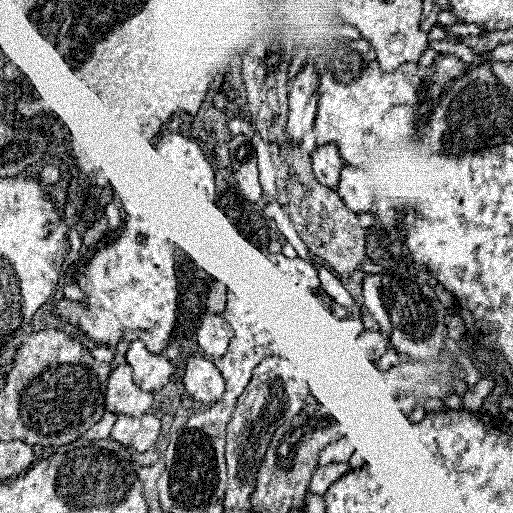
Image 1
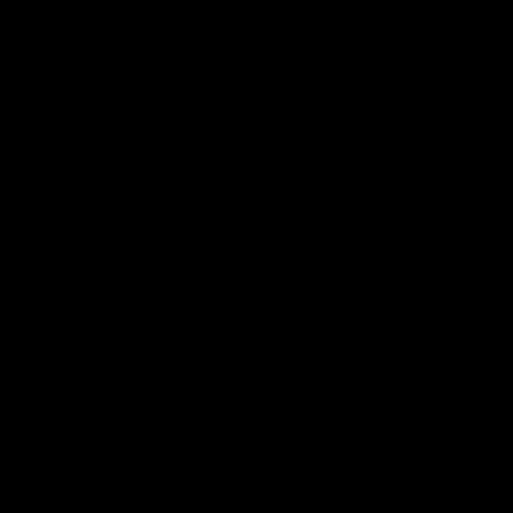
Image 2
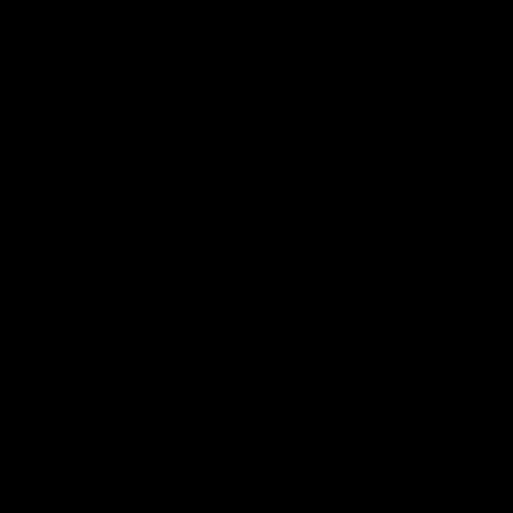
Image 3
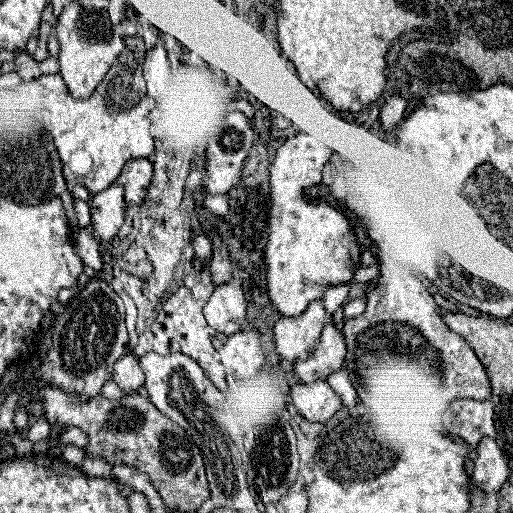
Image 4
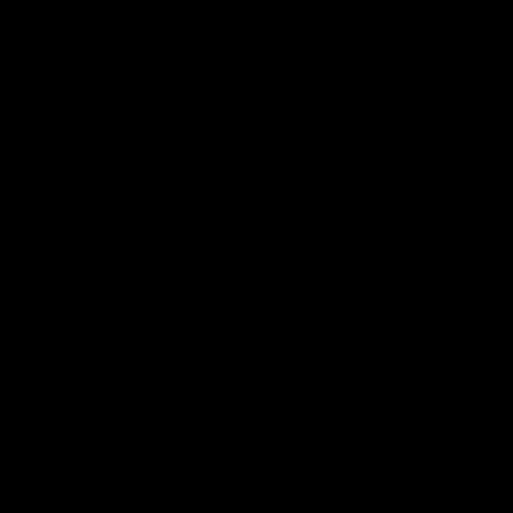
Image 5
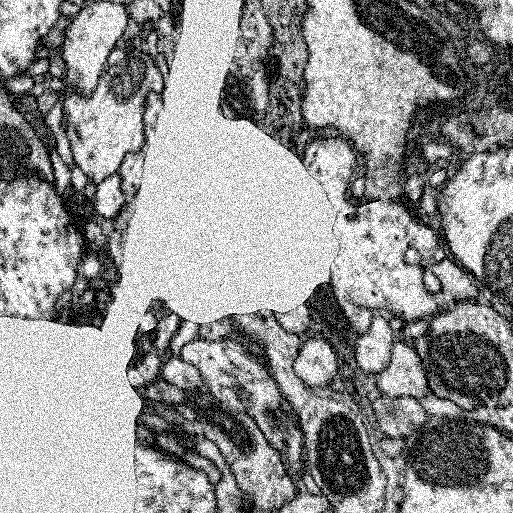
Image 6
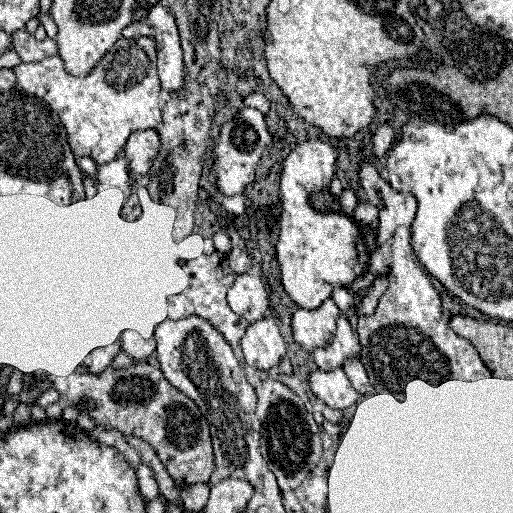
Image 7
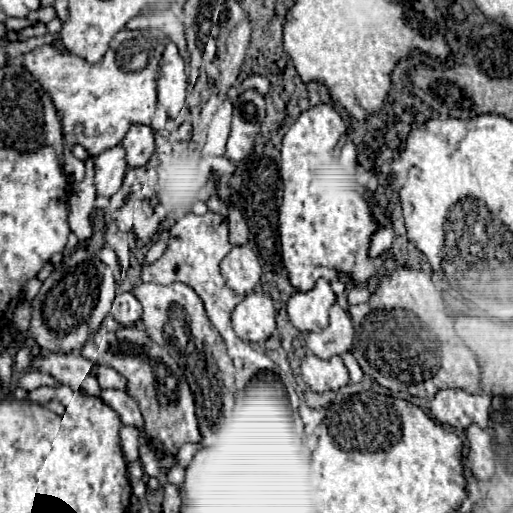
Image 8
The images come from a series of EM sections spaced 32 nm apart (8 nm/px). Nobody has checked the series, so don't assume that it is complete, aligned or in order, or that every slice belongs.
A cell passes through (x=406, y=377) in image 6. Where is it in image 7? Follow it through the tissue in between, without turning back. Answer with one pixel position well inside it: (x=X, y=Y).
(x=347, y=346)

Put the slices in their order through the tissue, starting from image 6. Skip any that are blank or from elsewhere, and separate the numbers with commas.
6, 1, 8, 4, 7

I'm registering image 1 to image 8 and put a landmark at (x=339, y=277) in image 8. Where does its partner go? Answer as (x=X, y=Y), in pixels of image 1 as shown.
(x=122, y=335)

